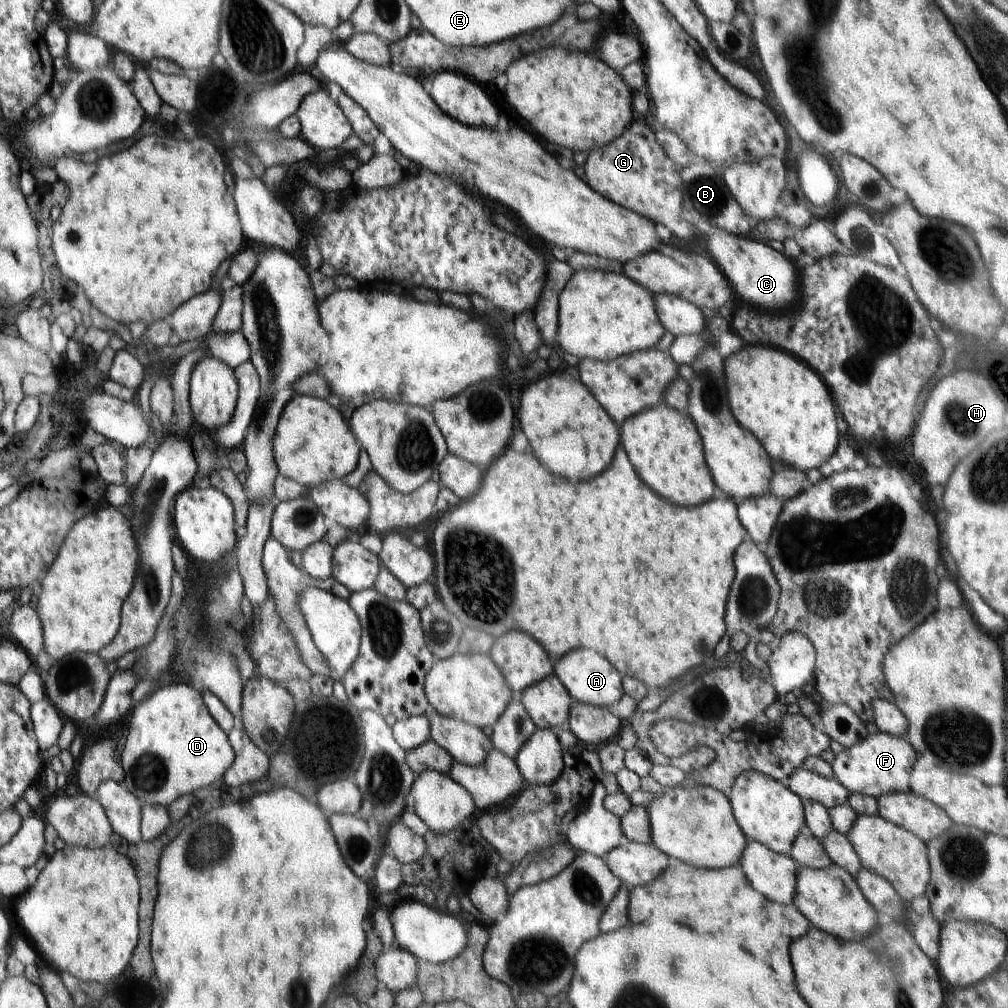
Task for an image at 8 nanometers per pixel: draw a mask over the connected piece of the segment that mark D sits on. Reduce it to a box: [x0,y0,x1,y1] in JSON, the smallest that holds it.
[122,682,235,806]

